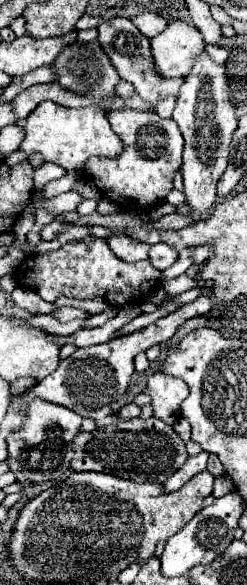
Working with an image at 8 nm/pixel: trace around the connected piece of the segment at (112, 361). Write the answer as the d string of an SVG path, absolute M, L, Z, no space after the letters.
M201 295L201 297L197 297L197 301L189 303L187 307L185 305L179 307L175 313L169 313L169 315L161 317L159 321L155 321L153 325L149 325L141 331L135 331L131 335L115 337L115 339L111 339L107 343L101 343L101 345L77 349L71 357L61 359L59 367L29 391L27 401L31 401L33 397L41 397L41 399L47 399L51 403L63 405L63 407L79 413L81 417L93 419L93 421L101 421L101 419L109 417L113 413L113 409L111 409L113 403L121 401L127 387L129 387L131 375L135 371L133 369L135 355L141 353L141 351L147 351L153 345L169 341L175 335L179 325L183 325L191 317L205 315L209 309L211 309L211 299L207 295Z

